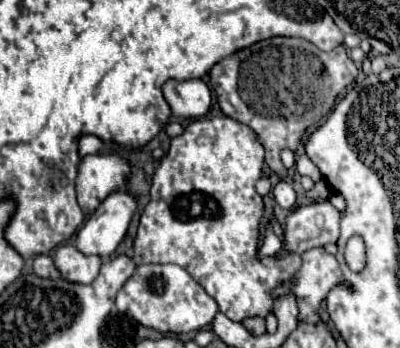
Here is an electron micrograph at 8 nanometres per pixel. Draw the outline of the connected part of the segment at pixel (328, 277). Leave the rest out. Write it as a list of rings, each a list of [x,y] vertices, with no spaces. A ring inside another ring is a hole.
[[[311,248],[303,254],[303,266],[297,272],[297,282],[275,288],[273,296],[277,298],[287,292],[293,292],[297,296],[299,320],[317,324],[317,308],[325,300],[327,292],[337,286],[337,280],[343,280],[337,258],[325,248]]]

